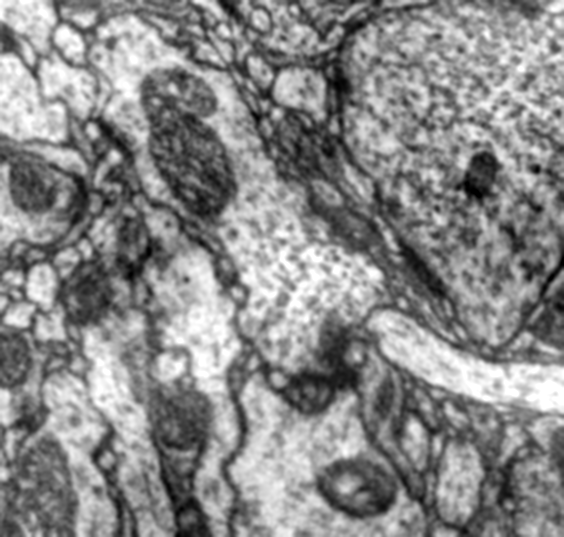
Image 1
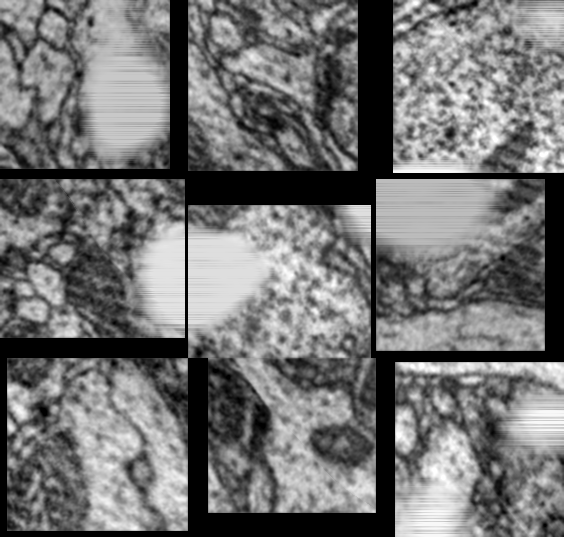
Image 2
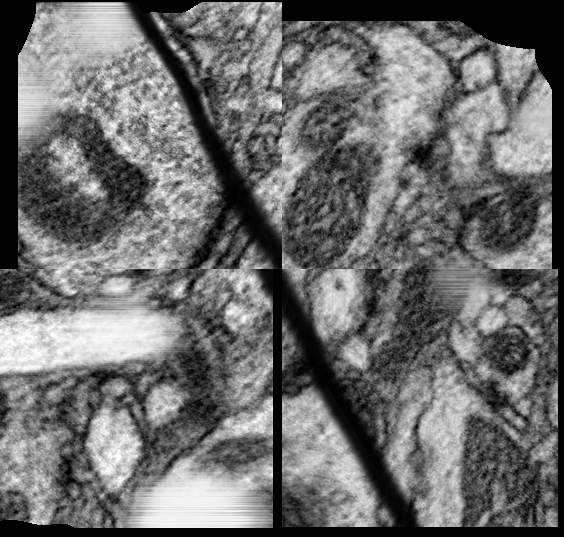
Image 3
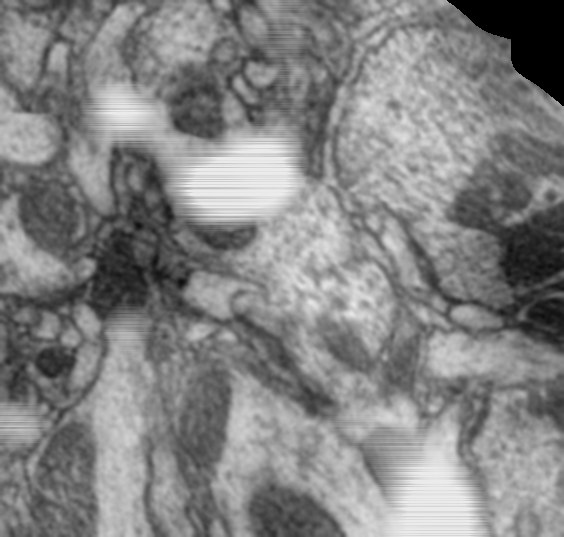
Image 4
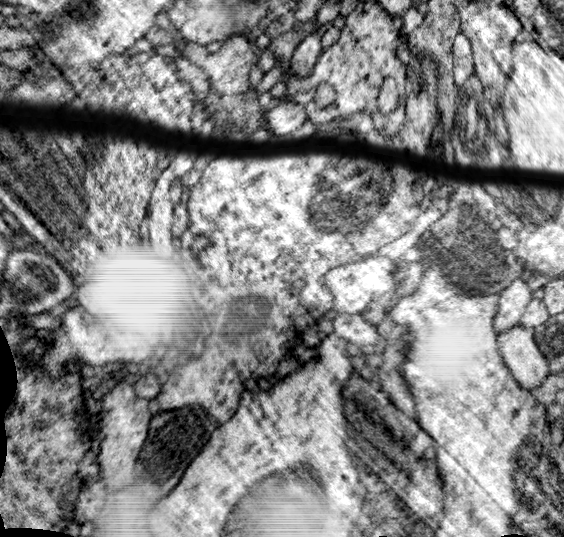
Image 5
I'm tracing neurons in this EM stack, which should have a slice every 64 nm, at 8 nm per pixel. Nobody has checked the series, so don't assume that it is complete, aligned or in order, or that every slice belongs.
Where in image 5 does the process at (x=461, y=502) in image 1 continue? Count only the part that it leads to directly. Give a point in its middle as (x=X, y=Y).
(x=126, y=430)

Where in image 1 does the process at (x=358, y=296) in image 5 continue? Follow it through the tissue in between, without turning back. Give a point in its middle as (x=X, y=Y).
(x=192, y=309)

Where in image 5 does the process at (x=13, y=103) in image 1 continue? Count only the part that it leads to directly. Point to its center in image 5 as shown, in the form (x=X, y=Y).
(x=551, y=116)

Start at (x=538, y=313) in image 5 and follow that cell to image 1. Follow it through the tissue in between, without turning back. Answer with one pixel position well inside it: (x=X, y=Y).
(x=19, y=316)

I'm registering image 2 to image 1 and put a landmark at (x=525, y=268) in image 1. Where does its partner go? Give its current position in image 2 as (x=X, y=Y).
(x=498, y=233)

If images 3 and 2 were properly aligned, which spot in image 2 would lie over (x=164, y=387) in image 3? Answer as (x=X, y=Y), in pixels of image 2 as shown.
(x=402, y=402)

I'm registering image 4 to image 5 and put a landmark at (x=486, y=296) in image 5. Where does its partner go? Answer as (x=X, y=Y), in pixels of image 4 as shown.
(x=111, y=317)

